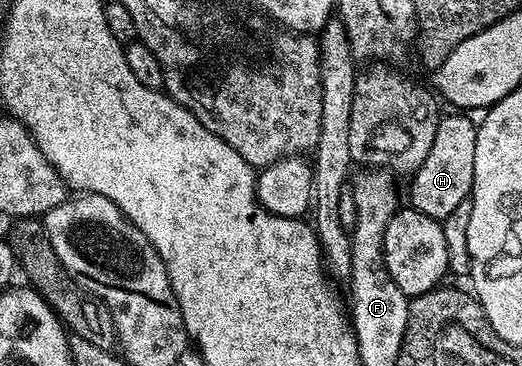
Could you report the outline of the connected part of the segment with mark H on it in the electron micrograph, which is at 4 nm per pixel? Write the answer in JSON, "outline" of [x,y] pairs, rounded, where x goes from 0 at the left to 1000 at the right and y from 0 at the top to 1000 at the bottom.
{"outline":[[[868,303],[847,317],[841,358],[833,358],[833,380],[826,388],[826,413],[818,413],[818,434],[789,475],[784,505],[782,557],[793,571],[810,577],[810,587],[826,587],[826,598],[852,604],[879,555],[900,546],[910,489],[910,380],[914,344],[883,303]]]}

